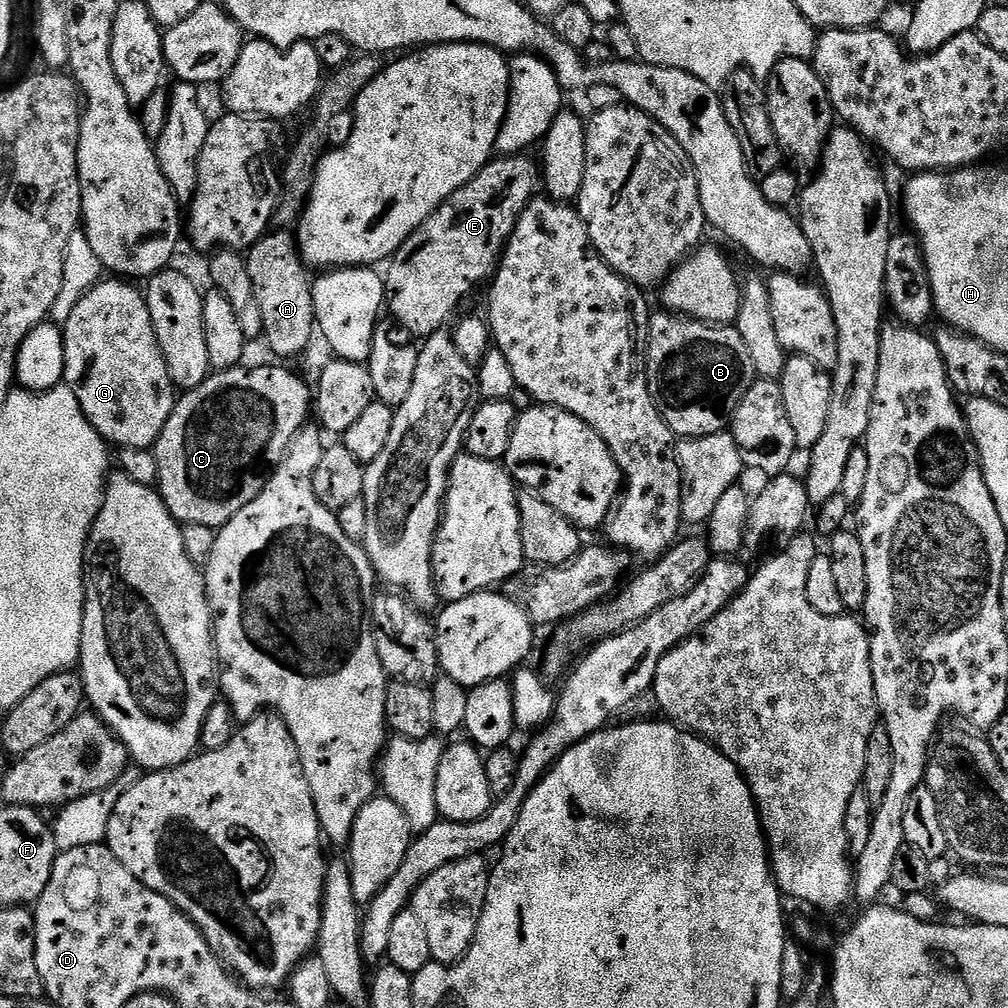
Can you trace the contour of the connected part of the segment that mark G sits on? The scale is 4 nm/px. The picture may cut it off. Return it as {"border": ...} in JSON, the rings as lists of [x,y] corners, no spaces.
{"border":[[[104,278],[74,306],[70,318],[64,325],[64,378],[63,383],[74,390],[78,406],[94,426],[94,430],[109,445],[117,449],[143,448],[151,449],[178,399],[178,388],[172,382],[167,360],[159,346],[155,334],[154,322],[145,300],[145,293],[136,289],[132,282],[120,278]]]}

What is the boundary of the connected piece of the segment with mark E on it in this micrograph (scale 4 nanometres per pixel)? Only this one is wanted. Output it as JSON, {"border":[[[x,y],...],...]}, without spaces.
{"border":[[[531,155],[500,156],[488,161],[488,165],[466,186],[457,190],[412,237],[400,247],[387,265],[388,277],[384,280],[383,295],[392,304],[392,316],[412,336],[427,338],[441,331],[448,319],[453,319],[452,311],[460,304],[463,296],[468,296],[472,288],[487,281],[495,273],[504,246],[512,237],[516,220],[524,212],[525,206],[534,199],[538,189],[538,164],[531,160]]]}

